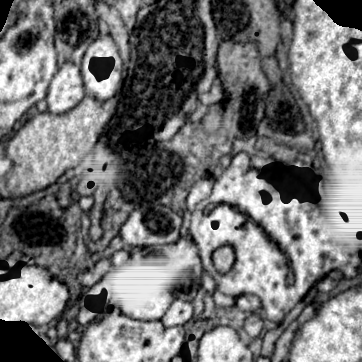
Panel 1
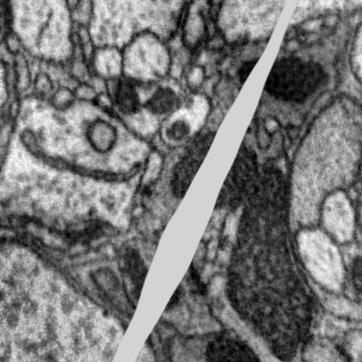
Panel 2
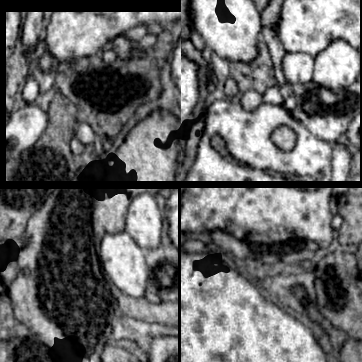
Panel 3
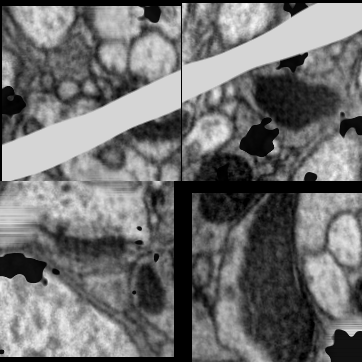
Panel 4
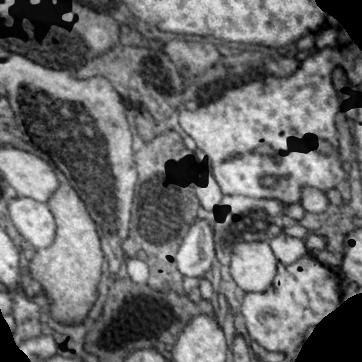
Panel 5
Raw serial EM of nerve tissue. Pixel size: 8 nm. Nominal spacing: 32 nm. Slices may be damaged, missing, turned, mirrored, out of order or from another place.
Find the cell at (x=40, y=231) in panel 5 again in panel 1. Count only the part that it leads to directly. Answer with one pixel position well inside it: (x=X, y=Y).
(x=65, y=89)

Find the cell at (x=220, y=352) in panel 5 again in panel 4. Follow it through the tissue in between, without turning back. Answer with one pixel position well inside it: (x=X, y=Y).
(x=242, y=19)

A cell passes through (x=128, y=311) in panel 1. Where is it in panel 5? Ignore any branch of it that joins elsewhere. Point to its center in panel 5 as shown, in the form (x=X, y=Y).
(x=251, y=264)

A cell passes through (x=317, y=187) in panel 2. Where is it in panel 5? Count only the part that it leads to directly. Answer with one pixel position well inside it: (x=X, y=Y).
(x=69, y=272)

